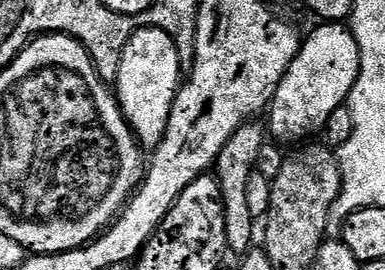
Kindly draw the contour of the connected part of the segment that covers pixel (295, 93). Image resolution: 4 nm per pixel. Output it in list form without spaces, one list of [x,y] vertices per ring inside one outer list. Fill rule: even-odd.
[[[322,24],[319,27],[311,38],[303,41],[296,60],[292,60],[274,94],[272,115],[290,138],[306,138],[317,130],[318,133],[325,131],[332,112],[347,105],[362,71],[362,52],[354,39],[353,29],[342,24]]]

